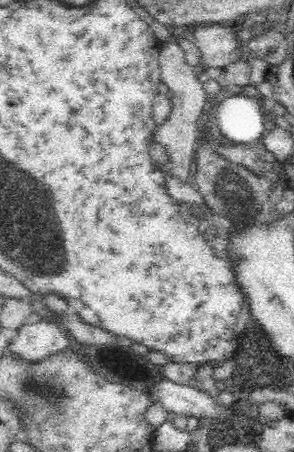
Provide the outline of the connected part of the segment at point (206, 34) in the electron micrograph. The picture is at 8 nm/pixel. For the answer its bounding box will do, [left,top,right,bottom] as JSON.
[193,23,240,68]

